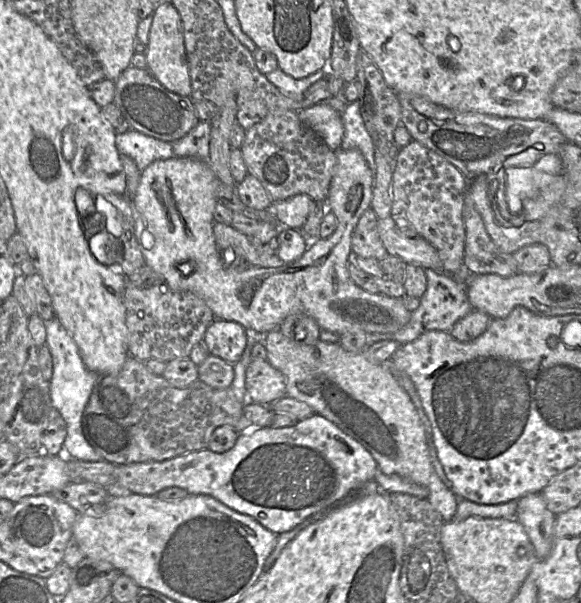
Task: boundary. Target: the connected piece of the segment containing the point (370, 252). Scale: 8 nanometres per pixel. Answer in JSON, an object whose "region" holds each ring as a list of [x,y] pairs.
{"region":[[[370,207],[362,214],[352,236],[353,257],[381,261],[389,255],[378,234],[378,220]]]}

